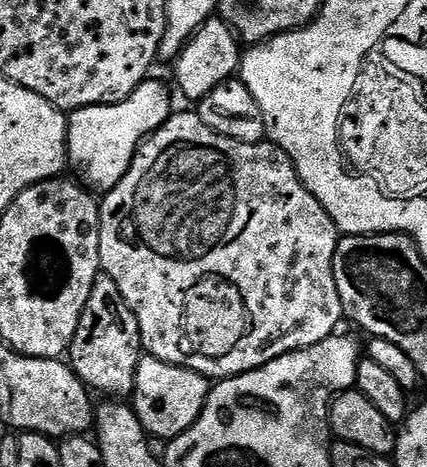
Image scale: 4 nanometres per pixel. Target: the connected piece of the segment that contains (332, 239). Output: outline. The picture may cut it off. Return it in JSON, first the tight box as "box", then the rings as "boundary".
{"box":[99,110,344,375],"boundary":[[[194,110],[183,111],[172,114],[170,119],[165,121],[165,125],[161,125],[155,130],[152,135],[148,135],[142,143],[139,144],[139,152],[133,157],[133,161],[129,165],[129,169],[125,173],[123,180],[115,186],[111,191],[106,192],[102,196],[99,205],[99,236],[101,237],[101,249],[99,250],[99,265],[102,274],[113,277],[113,281],[117,281],[117,289],[121,289],[121,297],[125,297],[125,301],[135,311],[135,316],[139,322],[141,329],[141,337],[143,338],[143,350],[148,355],[157,357],[161,361],[167,362],[168,359],[183,359],[183,351],[179,351],[179,307],[183,307],[183,291],[187,291],[187,287],[191,287],[191,283],[195,283],[195,275],[203,275],[203,271],[223,271],[223,275],[231,275],[231,279],[235,279],[235,283],[239,283],[239,288],[242,288],[242,293],[248,297],[254,296],[254,291],[257,294],[263,295],[263,307],[256,306],[255,310],[255,335],[251,335],[251,339],[247,339],[247,343],[243,343],[243,351],[239,351],[239,363],[231,363],[231,371],[235,375],[244,375],[258,367],[264,367],[269,361],[273,361],[282,355],[288,355],[290,351],[300,351],[309,345],[317,345],[317,341],[325,341],[331,335],[336,334],[340,330],[339,322],[344,322],[343,306],[341,305],[341,297],[337,293],[337,281],[333,277],[333,257],[337,253],[337,245],[341,238],[341,232],[335,226],[333,217],[329,217],[329,213],[325,213],[325,209],[321,205],[321,201],[317,201],[317,197],[313,197],[313,193],[309,193],[309,189],[301,181],[301,177],[297,173],[297,169],[293,165],[293,161],[280,147],[275,146],[270,141],[261,143],[246,143],[245,141],[237,141],[233,137],[225,137],[221,133],[217,133],[213,129],[209,129],[209,125],[205,125],[205,121],[201,121],[201,117]]]}

